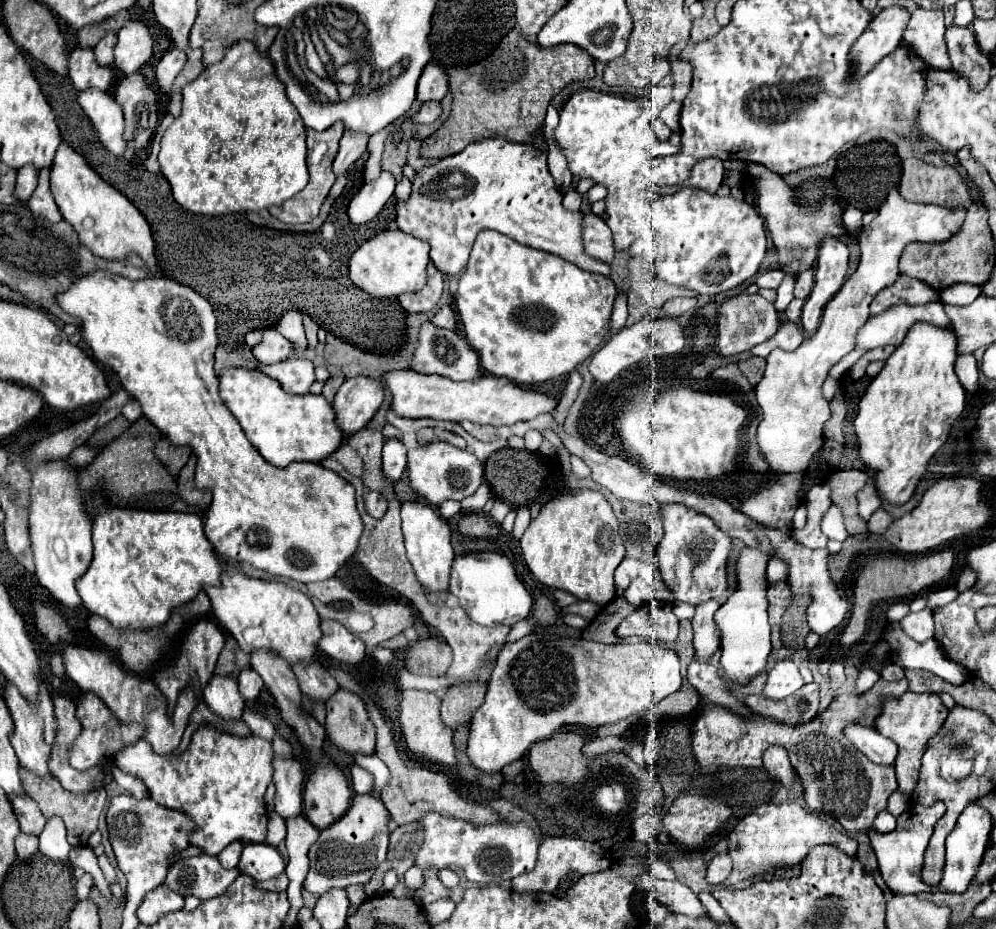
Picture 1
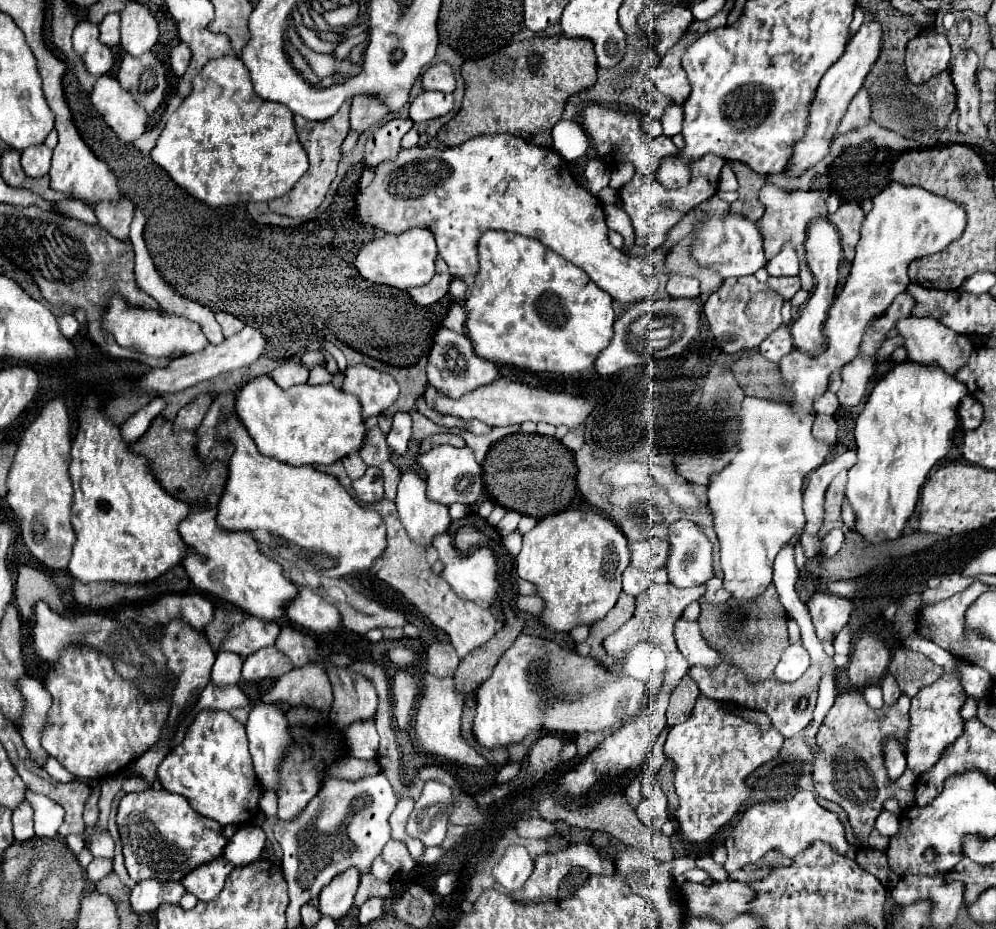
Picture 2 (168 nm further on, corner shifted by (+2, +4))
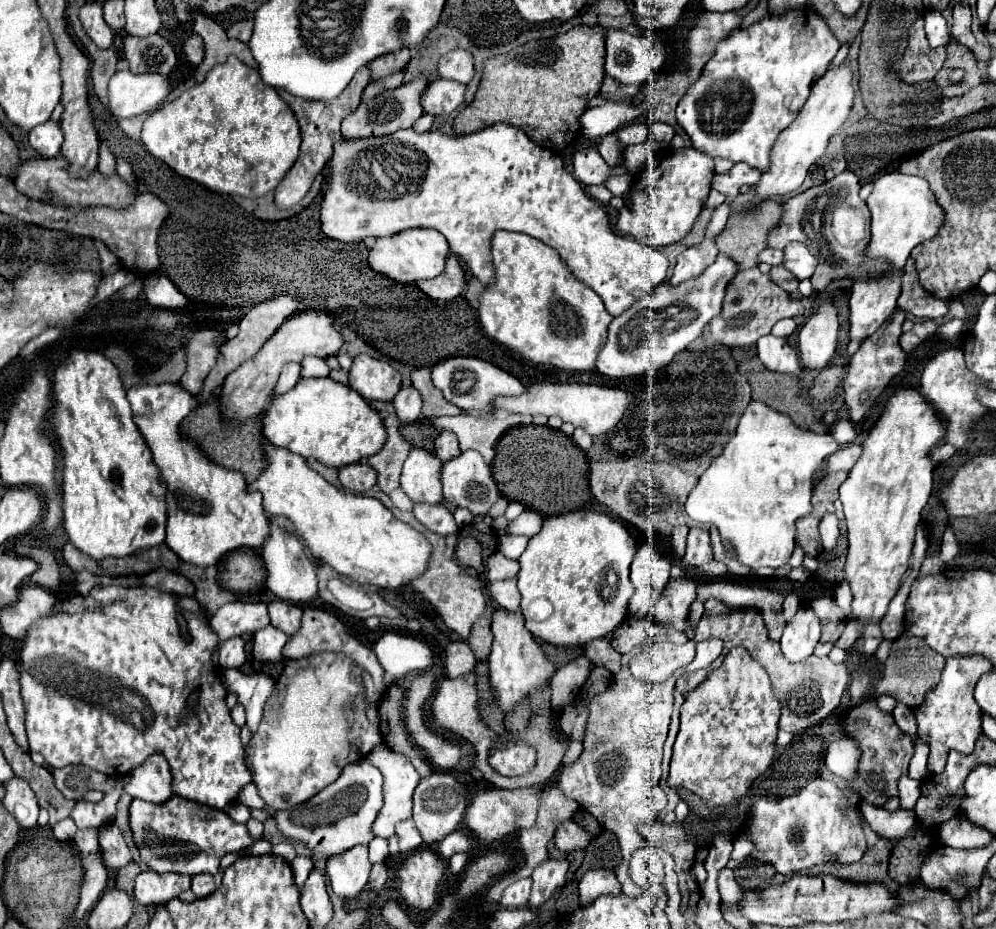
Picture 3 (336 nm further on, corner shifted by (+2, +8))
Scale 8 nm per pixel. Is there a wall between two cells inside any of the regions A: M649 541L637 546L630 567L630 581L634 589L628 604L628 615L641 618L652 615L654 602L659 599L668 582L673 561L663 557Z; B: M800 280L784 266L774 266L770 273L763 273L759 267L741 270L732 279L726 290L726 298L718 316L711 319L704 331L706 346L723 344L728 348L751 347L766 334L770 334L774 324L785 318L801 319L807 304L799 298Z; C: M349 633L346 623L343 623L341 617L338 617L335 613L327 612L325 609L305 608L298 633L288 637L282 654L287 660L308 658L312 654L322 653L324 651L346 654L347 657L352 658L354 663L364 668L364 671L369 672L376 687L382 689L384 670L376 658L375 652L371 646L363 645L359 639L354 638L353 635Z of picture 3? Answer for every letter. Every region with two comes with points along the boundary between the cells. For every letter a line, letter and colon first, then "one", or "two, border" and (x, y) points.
A: one
B: two, border (770, 273), (769, 276), (783, 290), (797, 296)
C: one

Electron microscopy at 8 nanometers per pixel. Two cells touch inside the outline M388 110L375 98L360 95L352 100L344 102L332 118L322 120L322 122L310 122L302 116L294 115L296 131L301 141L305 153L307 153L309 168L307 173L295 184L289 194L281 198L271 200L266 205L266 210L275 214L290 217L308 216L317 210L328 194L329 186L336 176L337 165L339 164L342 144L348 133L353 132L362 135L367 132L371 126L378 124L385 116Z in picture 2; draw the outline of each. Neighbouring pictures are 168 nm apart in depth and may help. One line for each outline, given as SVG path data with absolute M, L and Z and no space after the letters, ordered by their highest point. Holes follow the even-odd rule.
M363 95L355 97L350 106L350 132L362 135L383 120L387 113L387 108L375 98Z
M351 100L344 102L332 118L322 122L310 122L302 116L294 115L296 131L305 153L307 153L309 168L307 173L295 184L289 194L281 198L271 200L266 205L266 210L275 214L290 217L308 216L317 210L328 194L329 186L336 176L337 165L339 164L342 144L348 133L350 133L350 106Z

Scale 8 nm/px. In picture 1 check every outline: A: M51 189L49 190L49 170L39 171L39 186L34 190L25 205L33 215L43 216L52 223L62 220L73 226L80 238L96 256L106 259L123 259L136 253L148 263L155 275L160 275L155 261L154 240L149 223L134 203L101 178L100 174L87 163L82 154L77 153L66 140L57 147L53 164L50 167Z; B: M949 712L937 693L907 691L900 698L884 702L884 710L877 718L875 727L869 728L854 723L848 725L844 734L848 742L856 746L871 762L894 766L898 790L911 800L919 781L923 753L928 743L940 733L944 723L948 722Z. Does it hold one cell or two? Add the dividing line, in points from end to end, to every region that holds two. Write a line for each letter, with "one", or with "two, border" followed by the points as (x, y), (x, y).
A: two, border (50, 189), (56, 204), (63, 219)
B: two, border (874, 728), (890, 737), (896, 744), (897, 752), (894, 765)

